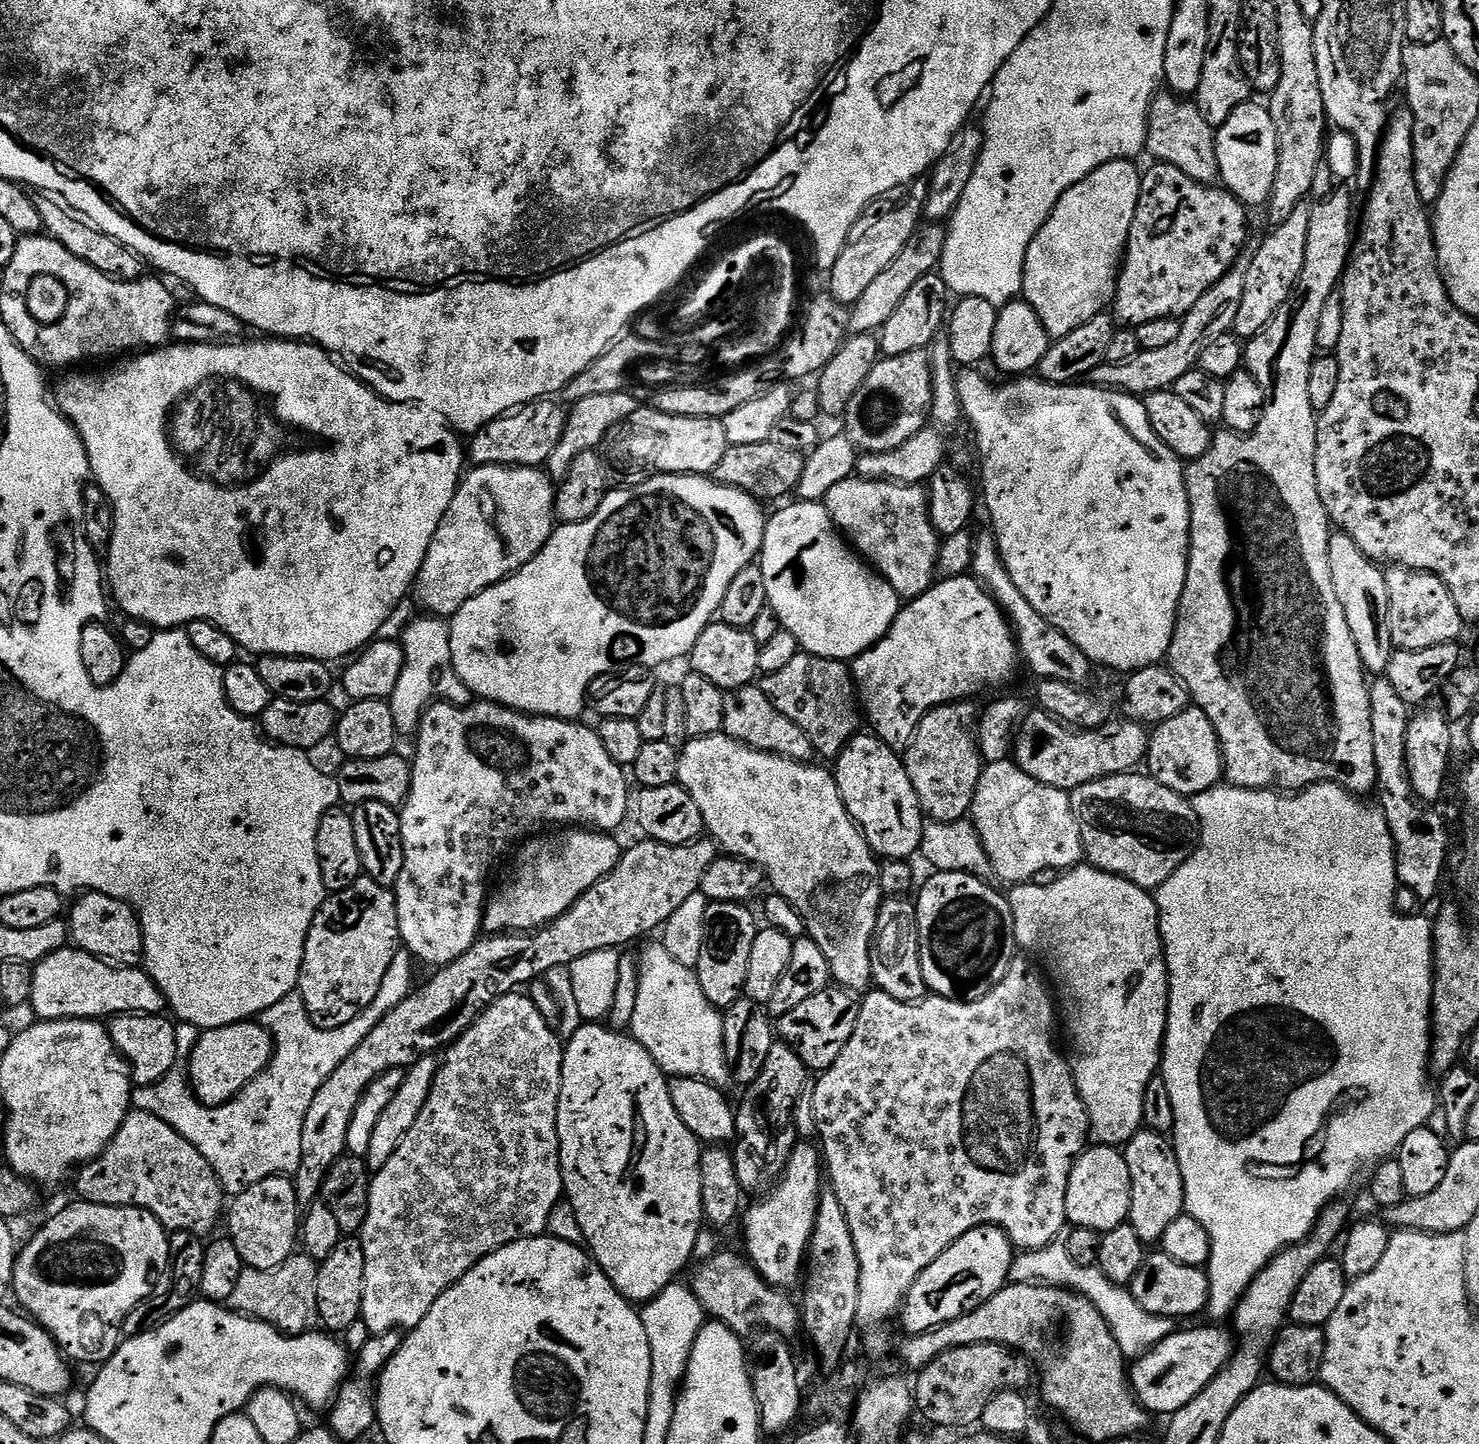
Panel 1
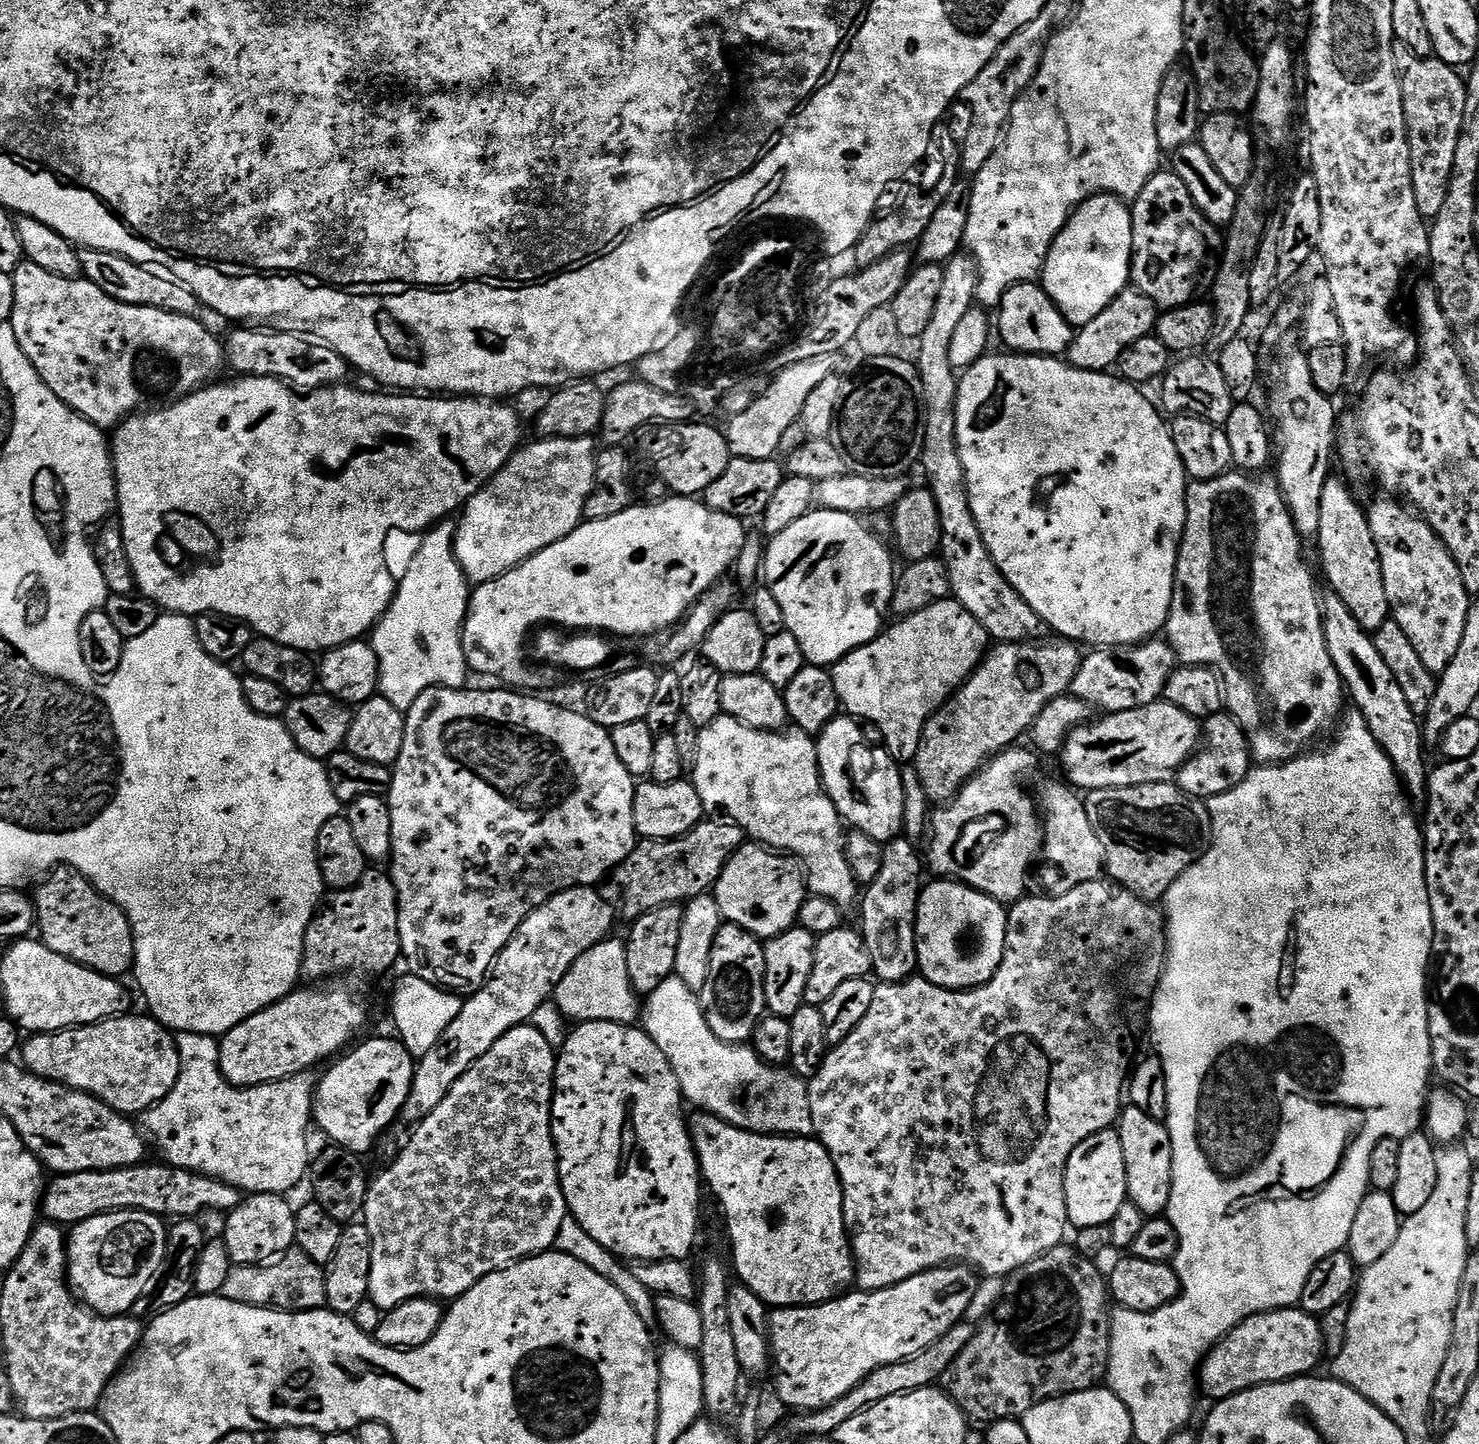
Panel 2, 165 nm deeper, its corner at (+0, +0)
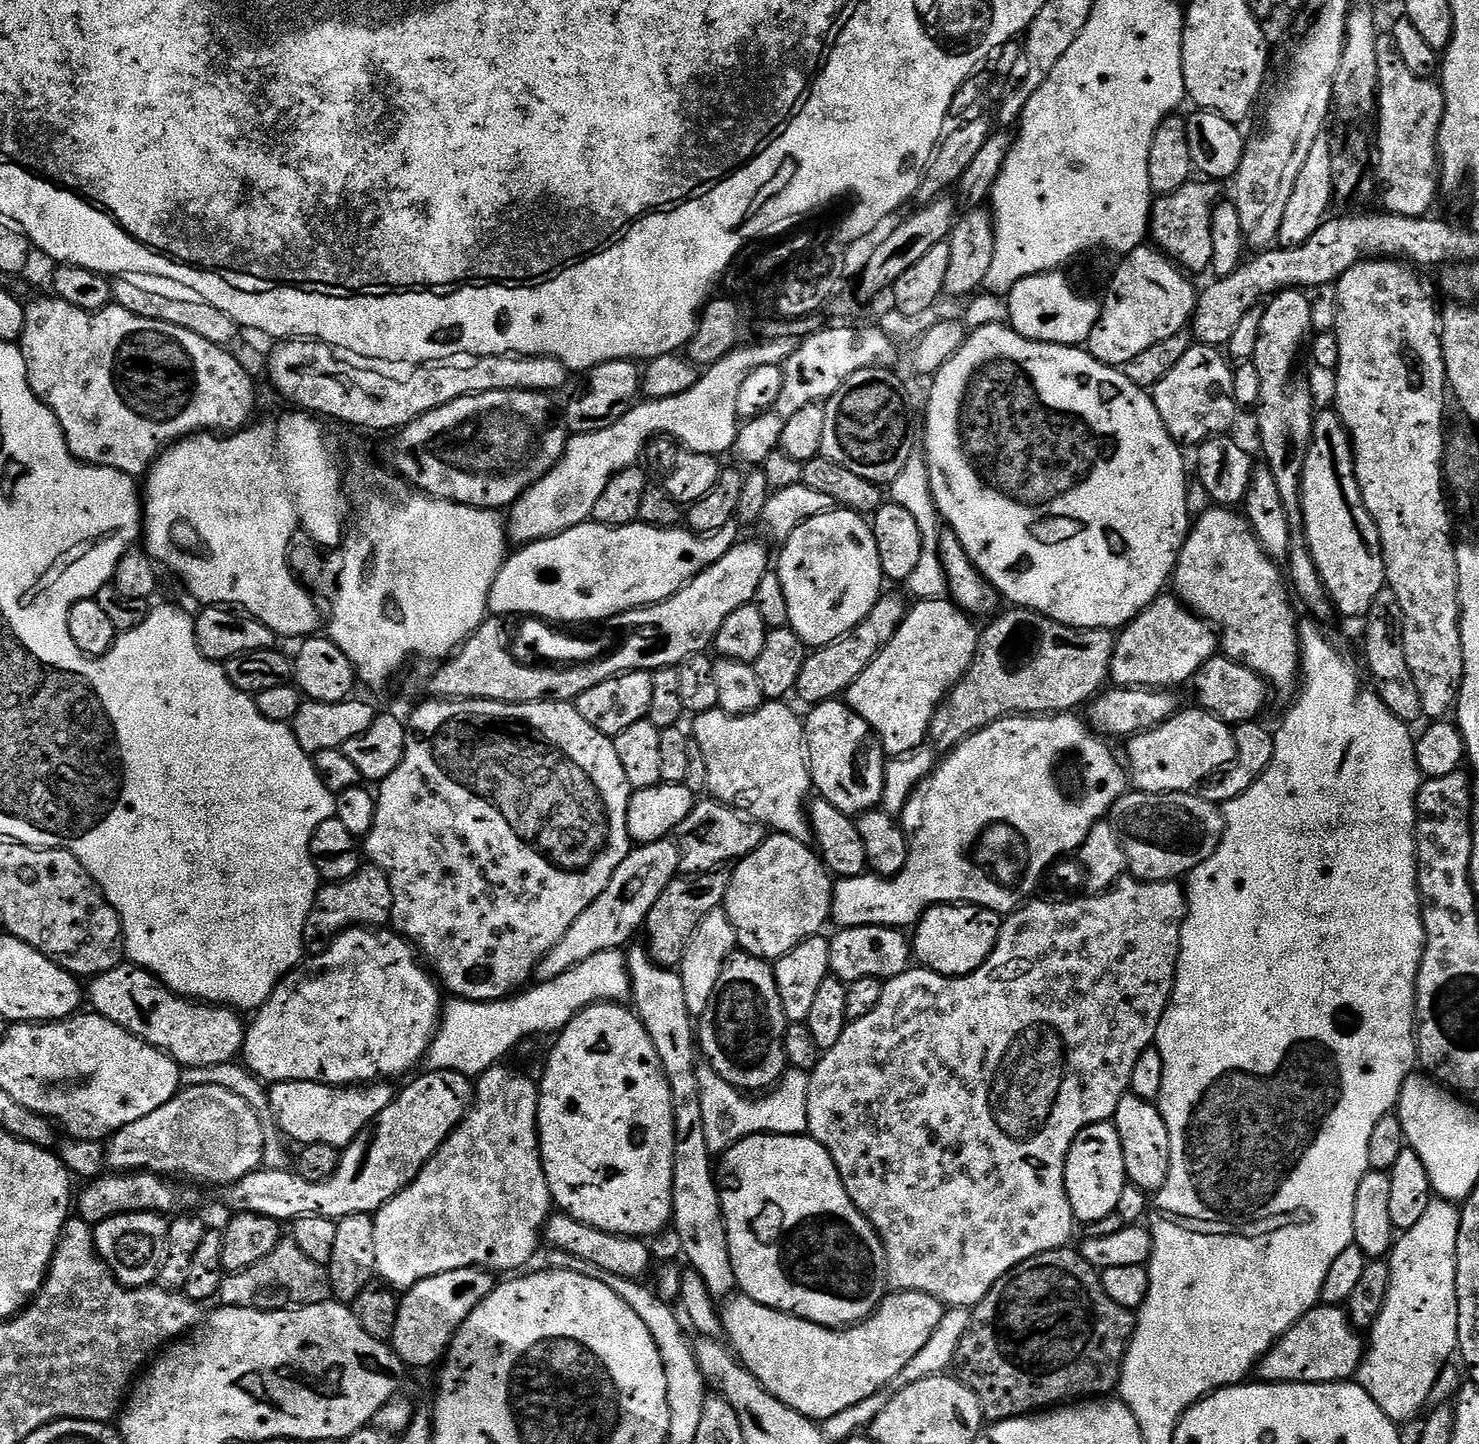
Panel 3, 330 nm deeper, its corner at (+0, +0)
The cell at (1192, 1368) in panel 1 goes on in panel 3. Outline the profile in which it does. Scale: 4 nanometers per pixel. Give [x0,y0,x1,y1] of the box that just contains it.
[1258,1306,1366,1384]

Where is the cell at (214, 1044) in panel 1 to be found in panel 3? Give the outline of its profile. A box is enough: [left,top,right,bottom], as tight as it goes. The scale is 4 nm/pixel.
[243,926,442,1086]

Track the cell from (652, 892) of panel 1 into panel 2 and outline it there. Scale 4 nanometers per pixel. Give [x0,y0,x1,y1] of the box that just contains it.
[614,818,746,918]

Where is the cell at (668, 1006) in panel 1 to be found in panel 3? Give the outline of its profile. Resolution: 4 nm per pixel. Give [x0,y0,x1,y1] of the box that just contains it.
[699,1068,809,1154]

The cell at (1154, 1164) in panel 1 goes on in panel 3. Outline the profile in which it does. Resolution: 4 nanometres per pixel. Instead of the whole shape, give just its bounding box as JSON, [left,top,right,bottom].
[1114,1094,1170,1194]

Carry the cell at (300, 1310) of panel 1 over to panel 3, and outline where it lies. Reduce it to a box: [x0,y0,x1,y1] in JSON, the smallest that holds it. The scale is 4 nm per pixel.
[219,1238,333,1312]

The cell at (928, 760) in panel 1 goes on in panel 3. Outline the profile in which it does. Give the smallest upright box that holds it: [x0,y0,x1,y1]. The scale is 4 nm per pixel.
[930,607,1116,753]

